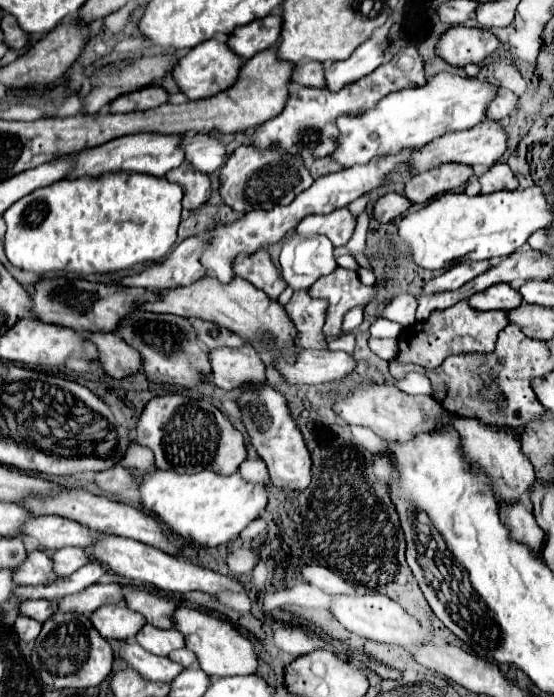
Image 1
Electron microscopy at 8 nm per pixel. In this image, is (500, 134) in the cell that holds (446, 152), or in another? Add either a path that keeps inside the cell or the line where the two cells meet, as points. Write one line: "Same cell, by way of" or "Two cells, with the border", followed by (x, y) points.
Same cell, by way of (472, 145), (484, 137)

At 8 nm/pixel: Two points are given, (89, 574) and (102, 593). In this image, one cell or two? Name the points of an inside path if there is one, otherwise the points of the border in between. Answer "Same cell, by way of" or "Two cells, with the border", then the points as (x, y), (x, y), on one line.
Two cells, with the border (58, 600), (64, 598), (66, 595), (81, 593), (83, 590), (89, 589), (89, 586), (94, 586), (99, 583)

